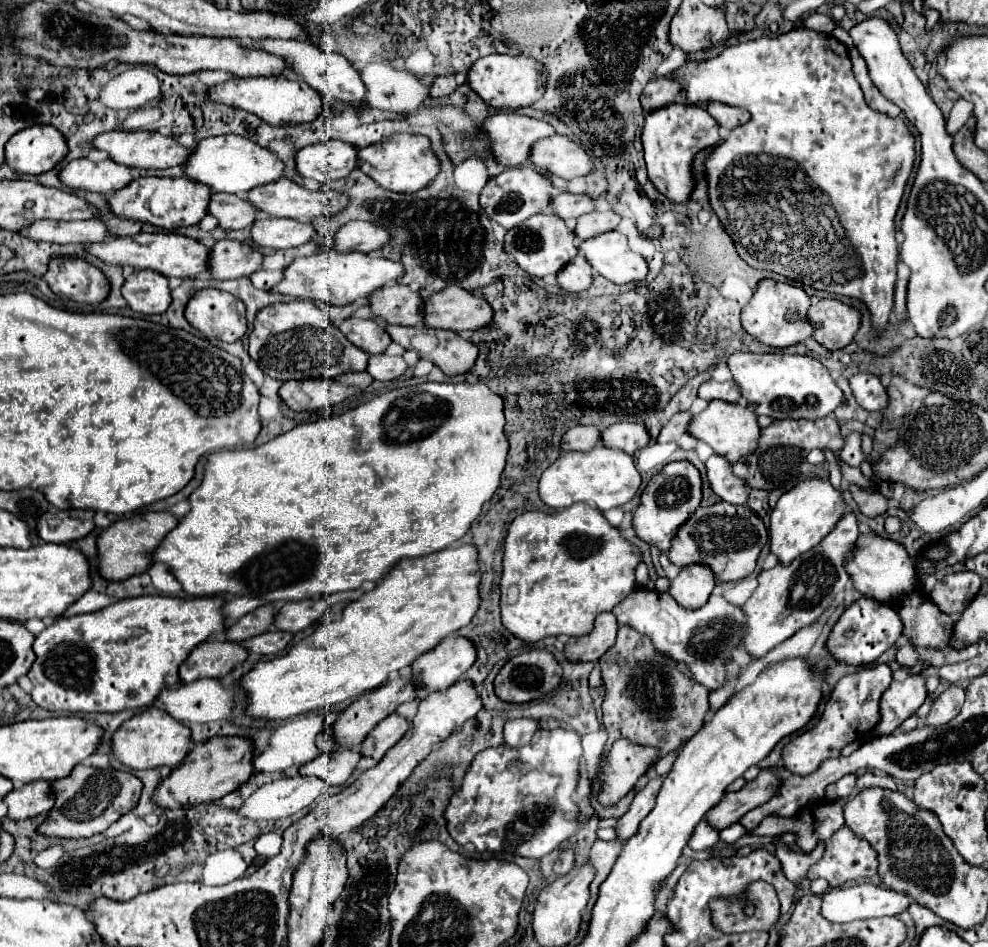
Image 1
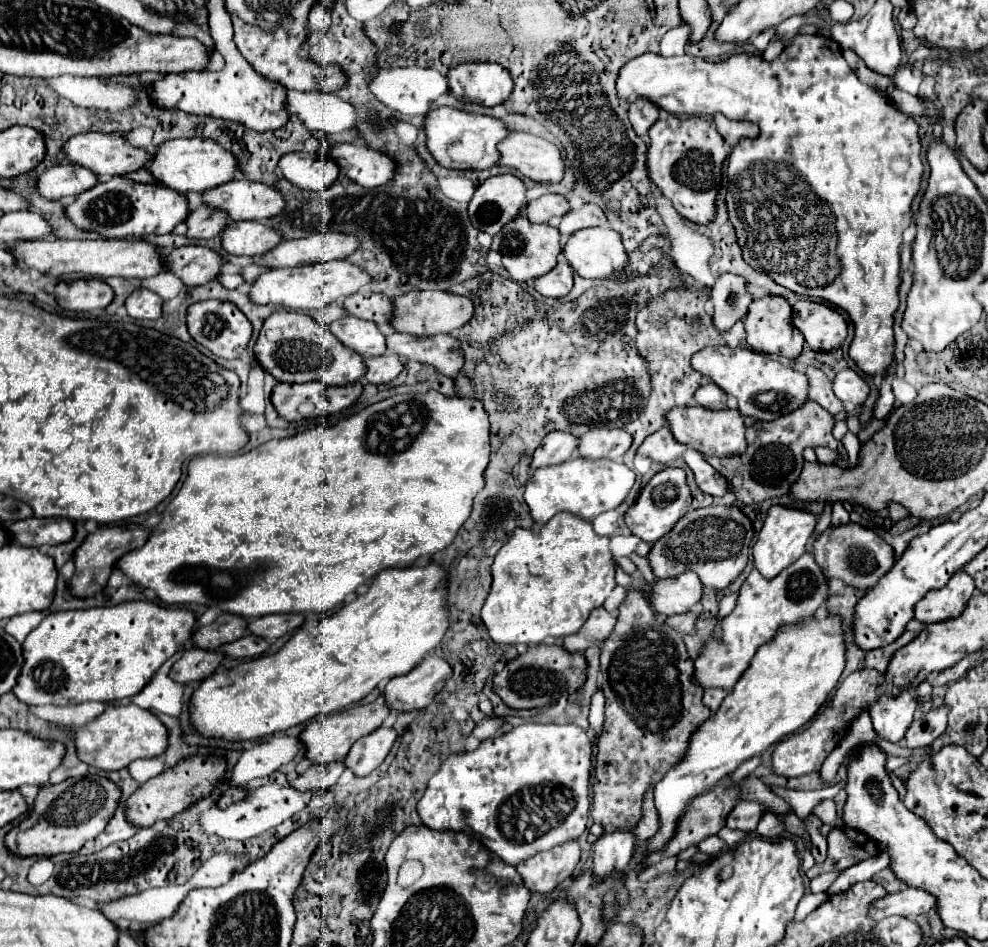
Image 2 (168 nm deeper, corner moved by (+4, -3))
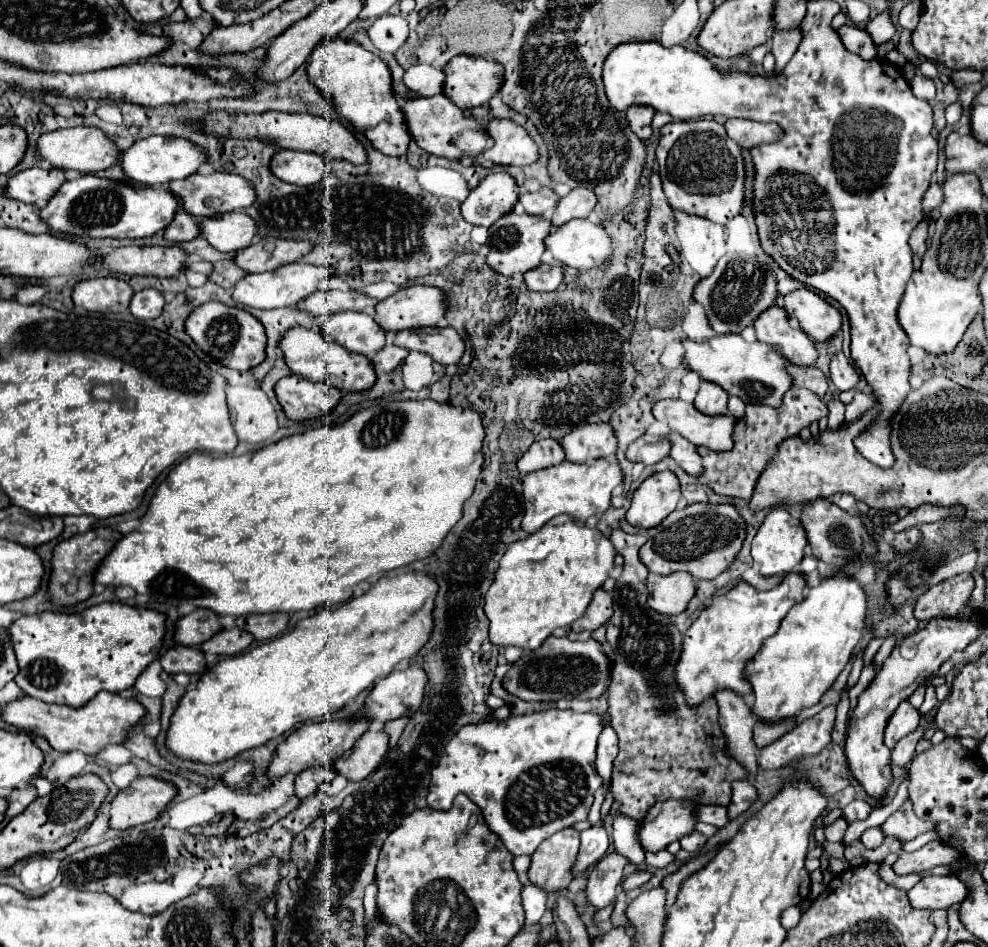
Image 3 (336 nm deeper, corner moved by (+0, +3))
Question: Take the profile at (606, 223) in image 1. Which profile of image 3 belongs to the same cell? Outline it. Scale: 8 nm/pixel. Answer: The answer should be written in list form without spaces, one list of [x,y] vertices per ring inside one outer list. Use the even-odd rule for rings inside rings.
[[[574,188],[564,198],[560,198],[556,212],[552,216],[552,226],[562,226],[574,218],[586,218],[596,206],[596,196],[588,188]]]

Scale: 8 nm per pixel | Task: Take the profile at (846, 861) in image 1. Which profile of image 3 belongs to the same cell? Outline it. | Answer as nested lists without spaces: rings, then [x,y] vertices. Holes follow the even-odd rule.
[[[844,818],[834,820],[832,824],[828,824],[828,826],[824,828],[824,832],[826,832],[826,840],[828,840],[828,842],[840,842],[840,840],[844,838],[846,828],[848,828],[848,822],[846,822]]]

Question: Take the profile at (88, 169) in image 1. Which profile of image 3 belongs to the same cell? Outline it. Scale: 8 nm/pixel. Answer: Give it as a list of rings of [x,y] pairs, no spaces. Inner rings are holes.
[[[38,166],[30,170],[22,170],[10,176],[2,196],[18,202],[26,202],[32,206],[44,206],[56,190],[64,182],[64,172],[48,166]]]

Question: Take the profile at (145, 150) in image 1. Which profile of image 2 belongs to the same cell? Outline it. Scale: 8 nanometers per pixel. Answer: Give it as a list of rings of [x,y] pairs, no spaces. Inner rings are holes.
[[[86,132],[86,134],[78,134],[74,138],[70,138],[64,146],[66,156],[84,166],[90,168],[94,174],[106,178],[106,176],[124,176],[130,172],[136,172],[140,168],[146,168],[146,162],[150,162],[152,154],[132,146],[126,138],[120,138],[118,134],[102,134],[102,132]]]

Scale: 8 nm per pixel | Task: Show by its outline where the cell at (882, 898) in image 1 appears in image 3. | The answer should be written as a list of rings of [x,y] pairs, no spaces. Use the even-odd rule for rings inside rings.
[[[926,876],[922,878],[910,892],[910,904],[914,908],[950,908],[950,906],[960,906],[966,896],[968,896],[966,884],[956,876]]]

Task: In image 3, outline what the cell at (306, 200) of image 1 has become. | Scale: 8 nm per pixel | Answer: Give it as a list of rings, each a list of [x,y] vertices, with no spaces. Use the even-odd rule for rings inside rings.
[[[212,172],[212,174],[190,174],[182,180],[170,180],[168,190],[182,202],[182,210],[194,218],[218,216],[224,212],[240,212],[256,200],[254,188],[242,176],[228,172]]]

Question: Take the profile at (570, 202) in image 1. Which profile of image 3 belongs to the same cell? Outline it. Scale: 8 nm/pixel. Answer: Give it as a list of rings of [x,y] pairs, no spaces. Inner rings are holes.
[[[540,188],[538,192],[526,192],[526,194],[520,194],[518,202],[524,206],[524,210],[528,214],[534,214],[534,216],[540,216],[542,212],[546,210],[552,210],[556,204],[558,204],[560,196],[554,194],[550,188]]]

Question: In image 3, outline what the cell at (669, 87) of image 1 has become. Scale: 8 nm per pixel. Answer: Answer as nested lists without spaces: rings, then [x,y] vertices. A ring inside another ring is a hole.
[[[630,106],[626,110],[626,120],[628,120],[632,132],[640,140],[650,138],[650,134],[652,134],[652,128],[650,128],[652,116],[654,116],[654,108],[646,108],[646,106]]]

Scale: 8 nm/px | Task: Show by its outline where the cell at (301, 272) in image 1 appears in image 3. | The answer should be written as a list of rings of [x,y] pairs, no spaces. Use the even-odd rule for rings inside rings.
[[[286,264],[282,268],[270,270],[270,272],[260,272],[260,274],[246,274],[236,282],[232,288],[232,300],[240,306],[250,306],[250,308],[260,308],[260,310],[270,310],[270,308],[282,308],[282,306],[294,306],[300,298],[310,296],[316,292],[320,280],[324,280],[328,274],[332,274],[324,266],[314,266],[314,264]]]

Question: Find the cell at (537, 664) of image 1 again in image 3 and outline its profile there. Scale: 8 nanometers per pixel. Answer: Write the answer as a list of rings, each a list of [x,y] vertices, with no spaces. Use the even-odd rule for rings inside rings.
[[[550,636],[544,644],[534,652],[524,652],[522,658],[510,668],[504,676],[502,686],[522,698],[522,700],[536,700],[536,702],[558,702],[562,698],[572,700],[592,700],[600,698],[610,684],[610,660],[602,650],[602,644],[594,638],[588,642],[570,640],[568,636],[556,638]],[[588,658],[588,660],[586,660]]]

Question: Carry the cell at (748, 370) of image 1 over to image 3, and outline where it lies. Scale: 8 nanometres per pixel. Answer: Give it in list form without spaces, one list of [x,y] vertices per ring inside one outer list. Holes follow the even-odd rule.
[[[724,334],[714,336],[708,342],[682,340],[682,346],[690,370],[698,372],[702,380],[718,384],[730,396],[742,398],[746,404],[768,404],[776,408],[782,404],[782,396],[792,386],[786,372],[788,362],[782,360],[782,354],[770,344],[746,342],[740,334]]]

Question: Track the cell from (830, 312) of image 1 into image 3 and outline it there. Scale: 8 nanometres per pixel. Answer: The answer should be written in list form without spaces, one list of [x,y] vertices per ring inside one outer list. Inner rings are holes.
[[[798,288],[794,292],[790,292],[786,298],[784,298],[784,310],[788,312],[790,318],[796,318],[800,328],[810,336],[814,338],[816,342],[826,342],[830,336],[834,336],[840,326],[842,326],[842,316],[840,312],[828,304],[822,296],[818,296],[816,292],[812,292],[810,288]]]

